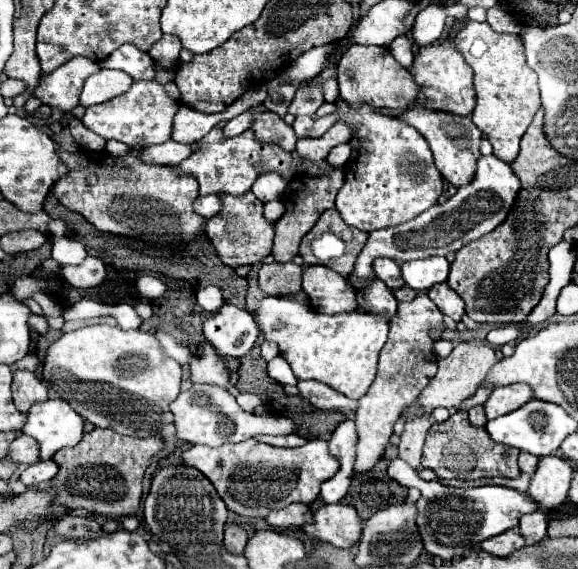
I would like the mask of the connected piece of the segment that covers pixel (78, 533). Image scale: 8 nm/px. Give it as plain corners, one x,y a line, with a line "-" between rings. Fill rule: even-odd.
65,515
59,521
53,523
55,531
67,539
93,539
101,535
101,525
95,519
83,519
83,517
73,517

